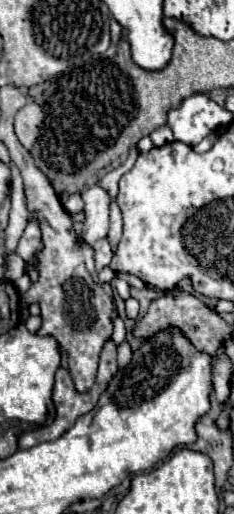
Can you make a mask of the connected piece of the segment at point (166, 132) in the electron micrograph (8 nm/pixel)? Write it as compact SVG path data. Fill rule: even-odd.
M164 125L164 127L160 127L160 129L156 129L156 131L152 131L150 133L150 137L152 137L152 141L154 141L154 145L158 147L158 145L164 145L164 143L170 143L174 137L172 137L172 131Z

